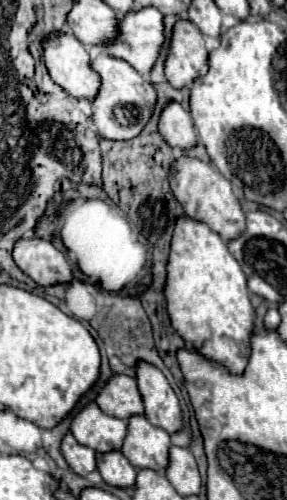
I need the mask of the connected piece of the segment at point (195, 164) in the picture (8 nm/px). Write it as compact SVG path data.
M184 153L182 157L176 159L176 171L170 173L168 181L170 181L174 197L184 207L184 213L192 219L206 223L224 241L236 239L244 231L246 227L244 211L240 211L240 203L236 195L232 193L230 181L222 173L218 173L210 163L204 163L202 159L196 159Z

